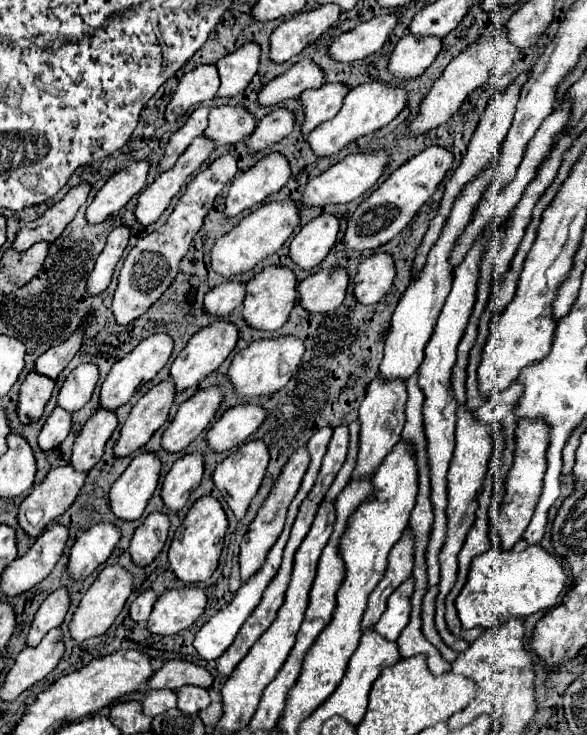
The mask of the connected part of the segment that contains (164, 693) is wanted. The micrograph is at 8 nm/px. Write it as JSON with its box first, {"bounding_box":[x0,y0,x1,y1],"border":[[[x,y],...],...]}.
{"bounding_box":[142,690,176,716],"border":[[[150,690],[142,702],[146,716],[158,716],[170,708],[176,708],[176,692],[172,690]]]}

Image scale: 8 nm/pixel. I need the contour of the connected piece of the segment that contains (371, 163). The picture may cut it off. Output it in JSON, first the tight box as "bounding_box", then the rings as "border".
{"bounding_box":[298,150,388,210],"border":[[[384,150],[374,152],[374,154],[350,154],[350,156],[346,156],[344,160],[330,166],[326,172],[322,172],[320,176],[312,178],[306,184],[304,194],[298,200],[300,210],[312,208],[312,206],[326,206],[326,204],[348,204],[348,202],[360,198],[364,192],[368,192],[378,182],[386,164],[388,164],[388,154]]]}

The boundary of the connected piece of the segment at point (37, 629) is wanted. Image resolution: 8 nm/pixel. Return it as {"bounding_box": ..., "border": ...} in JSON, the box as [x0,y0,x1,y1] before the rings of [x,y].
{"bounding_box":[26,588,70,646],"border":[[[58,588],[56,592],[52,592],[38,608],[28,636],[26,636],[26,646],[36,646],[40,644],[40,640],[52,630],[58,628],[64,622],[64,616],[68,612],[70,606],[70,598],[68,598],[68,590],[66,588]]]}

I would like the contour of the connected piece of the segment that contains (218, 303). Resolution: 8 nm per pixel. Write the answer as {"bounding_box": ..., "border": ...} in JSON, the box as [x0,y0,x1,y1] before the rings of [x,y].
{"bounding_box":[204,282,244,318],"border":[[[228,282],[212,288],[204,298],[204,312],[216,318],[228,316],[234,308],[240,308],[244,300],[244,284],[242,282]]]}

